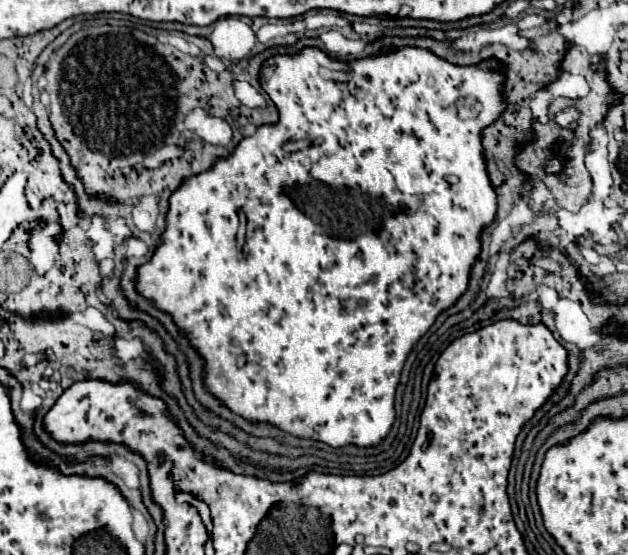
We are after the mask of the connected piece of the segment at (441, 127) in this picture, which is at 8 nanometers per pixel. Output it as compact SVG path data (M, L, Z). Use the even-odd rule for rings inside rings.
M415 46L395 50L383 48L375 56L353 60L349 64L341 62L341 66L318 66L334 65L334 62L337 62L335 58L328 57L319 48L303 48L297 54L277 54L263 62L259 84L277 106L279 120L275 124L259 126L255 134L241 140L226 160L215 162L207 172L185 178L173 190L169 196L169 210L165 214L165 230L159 238L159 246L155 248L151 260L137 268L135 290L151 300L157 310L169 314L179 332L183 332L189 338L189 344L205 358L205 388L231 412L243 416L247 422L273 424L287 434L325 442L333 448L349 444L373 448L385 440L395 422L395 390L411 346L431 328L441 310L451 308L465 294L471 268L481 254L481 232L495 220L497 192L489 180L481 132L507 110L503 98L505 64L497 58L489 58L475 66L455 66L437 54ZM327 70L351 70L353 76L347 82L335 82L323 78ZM461 98L467 98L467 116L461 116L457 108ZM451 176L457 178L455 184L447 180ZM239 210L247 216L247 236L241 252L235 246Z

